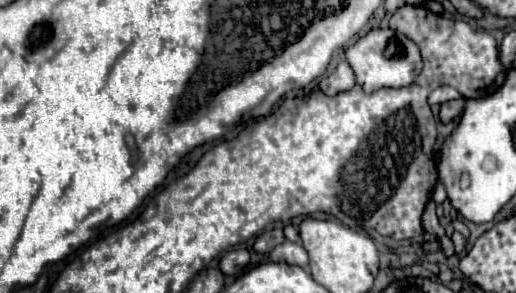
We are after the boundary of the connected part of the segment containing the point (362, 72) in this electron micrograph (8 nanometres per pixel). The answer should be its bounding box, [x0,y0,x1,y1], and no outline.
[345,28,421,92]

